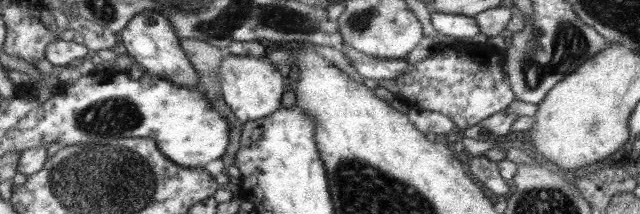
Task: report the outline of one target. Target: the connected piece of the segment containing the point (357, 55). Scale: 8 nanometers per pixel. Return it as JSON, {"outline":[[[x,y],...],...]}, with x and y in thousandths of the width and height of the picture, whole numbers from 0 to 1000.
{"outline":[[[534,201],[531,234],[547,280],[547,299],[570,369],[584,369],[591,383],[620,369],[638,336],[638,285],[633,276],[594,276],[575,262],[561,234],[550,229],[544,201]]]}

